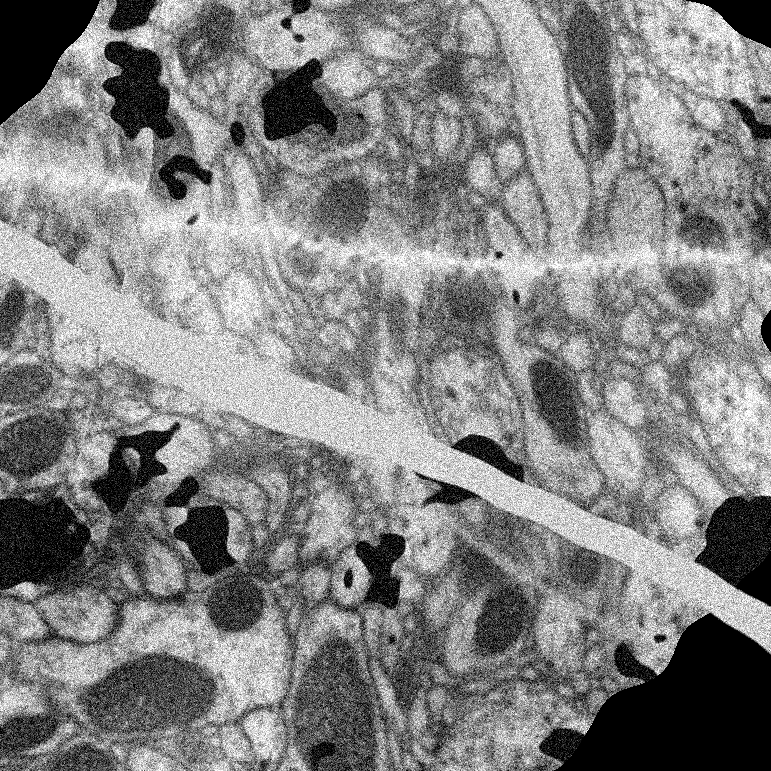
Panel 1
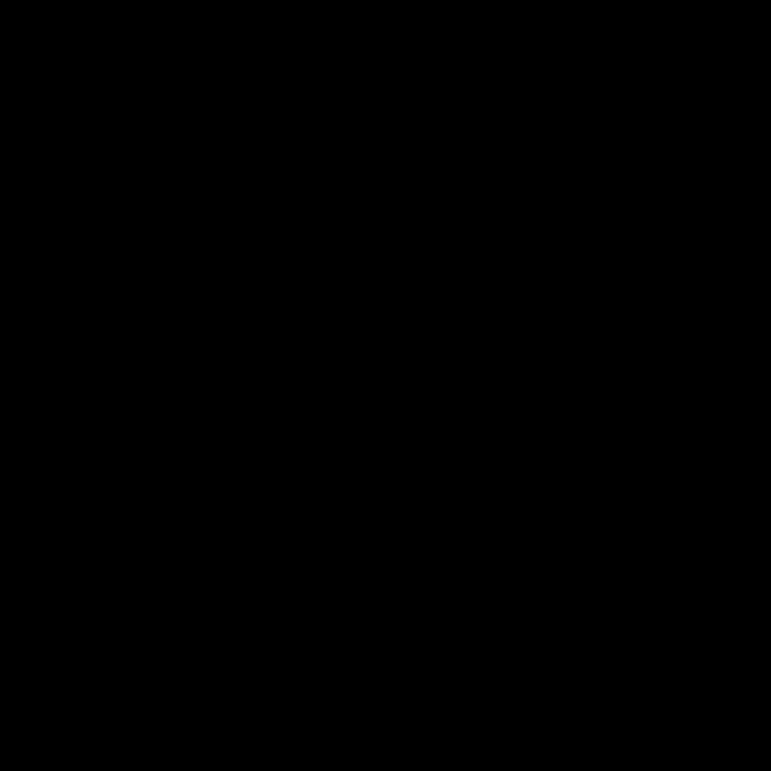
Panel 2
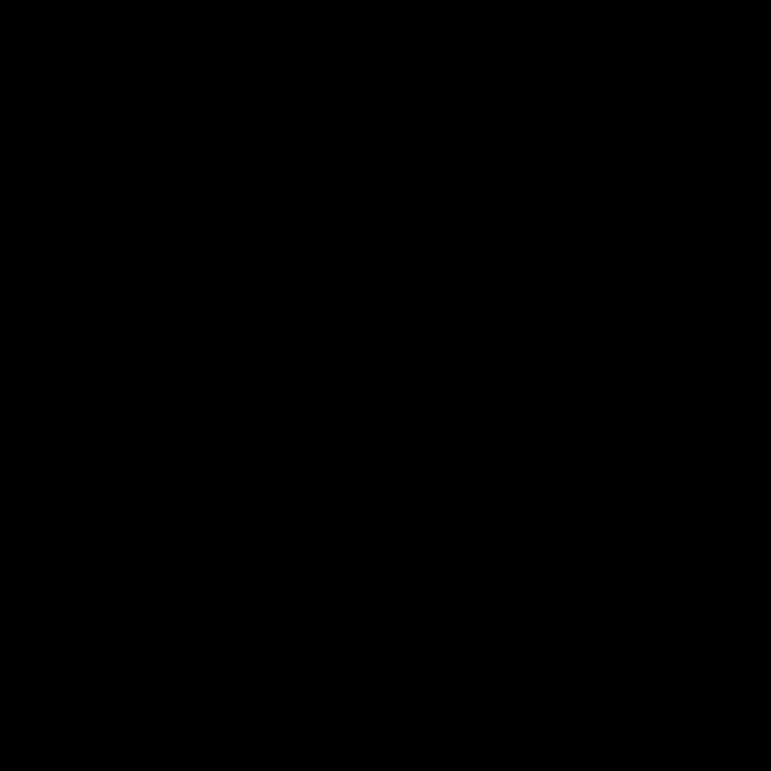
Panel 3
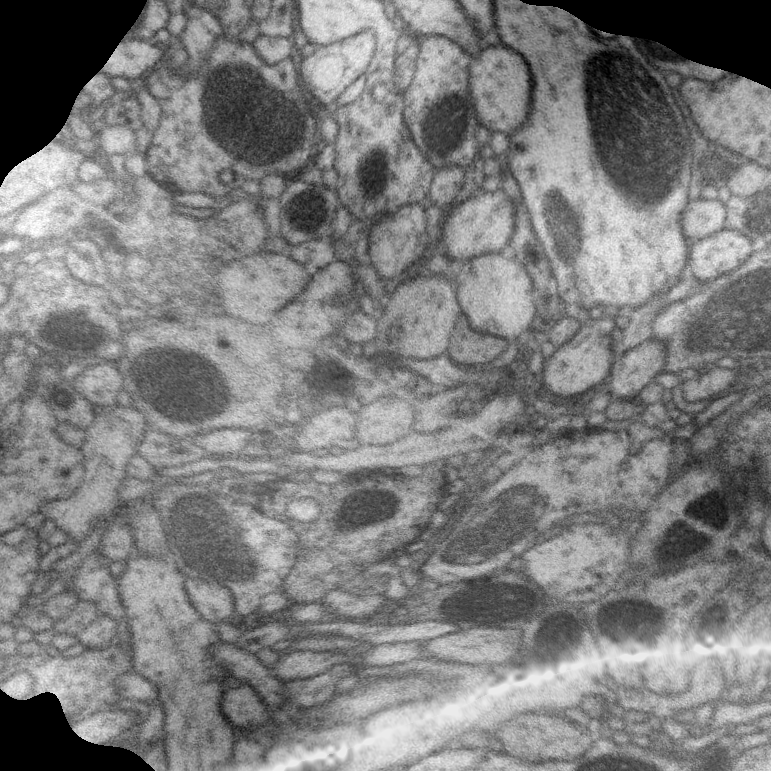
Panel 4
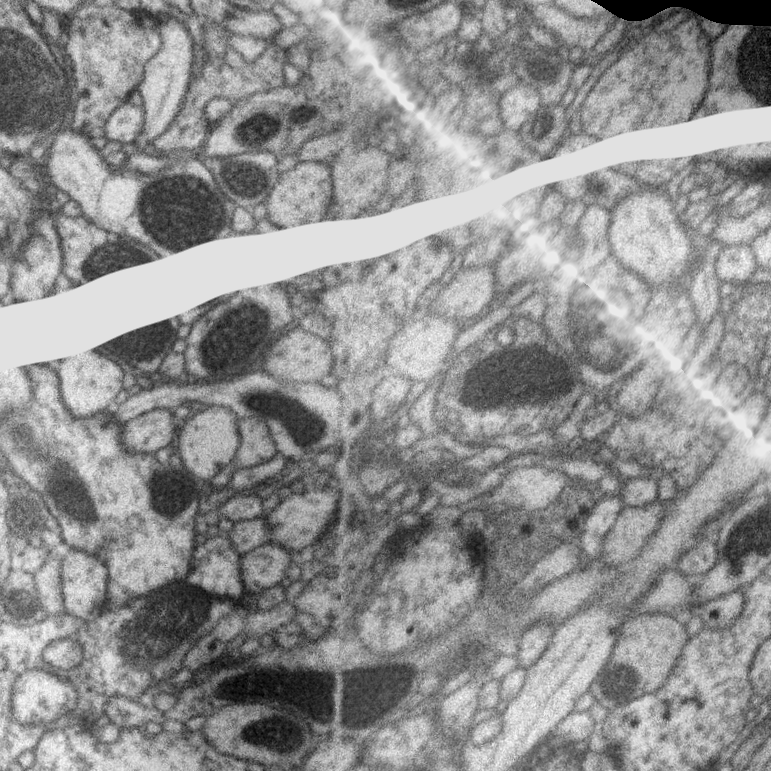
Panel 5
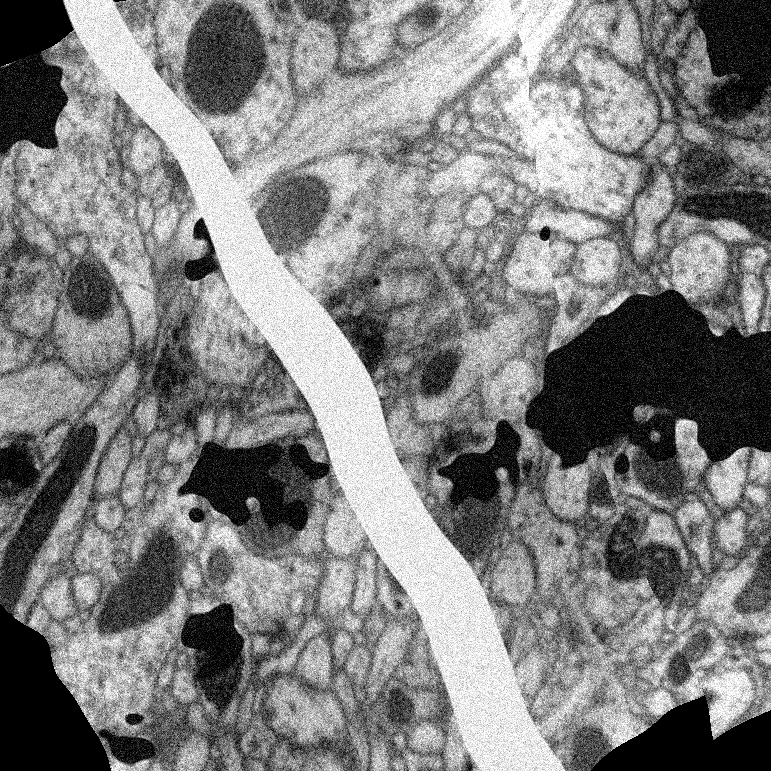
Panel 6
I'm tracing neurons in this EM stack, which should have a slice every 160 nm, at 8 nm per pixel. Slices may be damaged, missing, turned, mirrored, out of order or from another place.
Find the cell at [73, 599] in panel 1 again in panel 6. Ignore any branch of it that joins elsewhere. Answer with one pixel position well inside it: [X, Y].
[700, 271]

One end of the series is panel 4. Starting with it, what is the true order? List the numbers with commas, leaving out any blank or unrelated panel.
4, 1, 5, 6

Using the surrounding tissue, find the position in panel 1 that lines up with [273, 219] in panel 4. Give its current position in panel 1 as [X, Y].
[10, 352]

